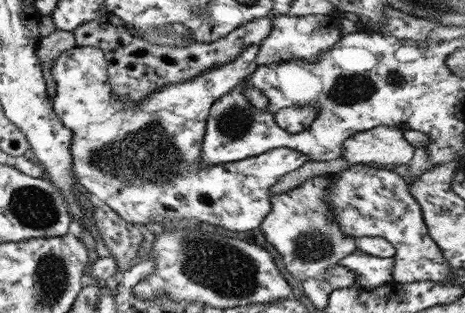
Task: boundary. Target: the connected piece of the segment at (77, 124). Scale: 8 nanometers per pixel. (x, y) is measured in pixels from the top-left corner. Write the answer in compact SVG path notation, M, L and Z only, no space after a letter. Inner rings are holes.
M258 44L245 47L236 59L218 64L213 70L203 71L196 78L159 87L137 106L113 94L105 55L99 47L76 45L62 52L52 66L57 88L51 100L56 115L74 134L70 144L70 153L73 155L71 169L77 182L126 223L159 223L163 226L210 223L240 233L256 229L272 209L270 188L283 175L302 167L303 163L310 160L309 157L295 149L281 149L246 158L242 162L214 164L205 168L198 163L210 107L217 99L249 79L258 66L258 50Z

